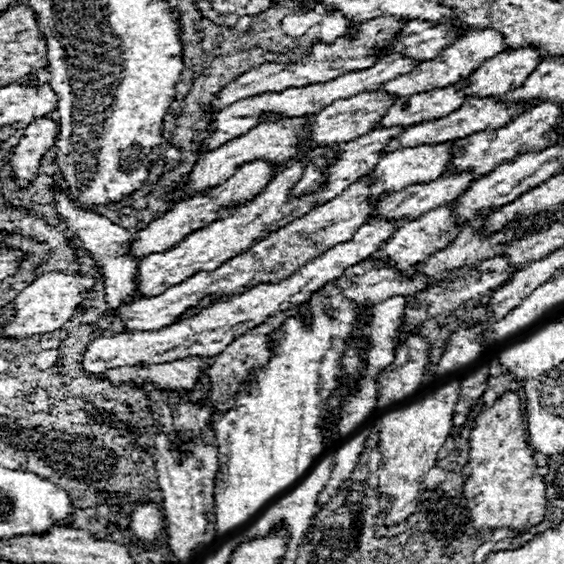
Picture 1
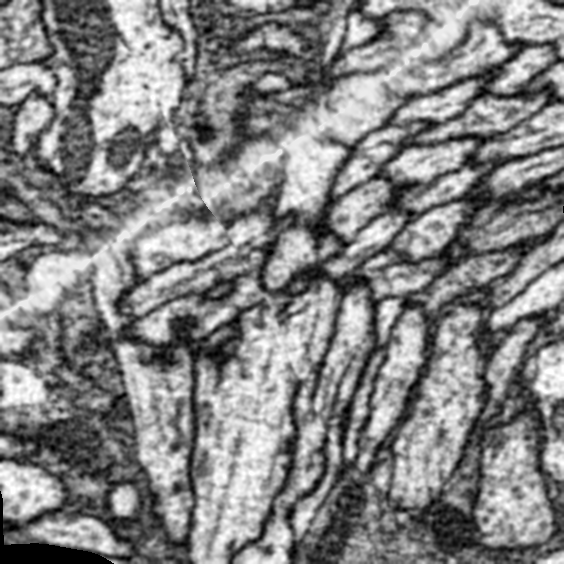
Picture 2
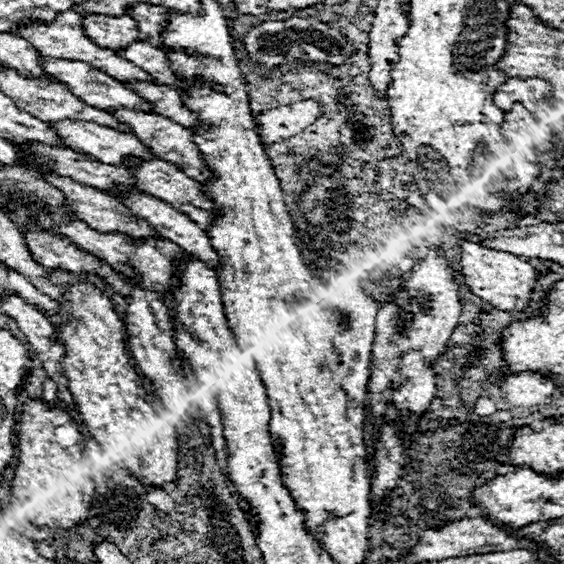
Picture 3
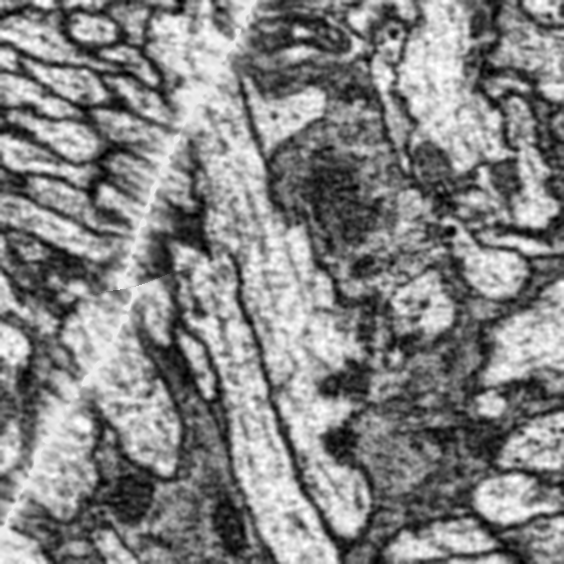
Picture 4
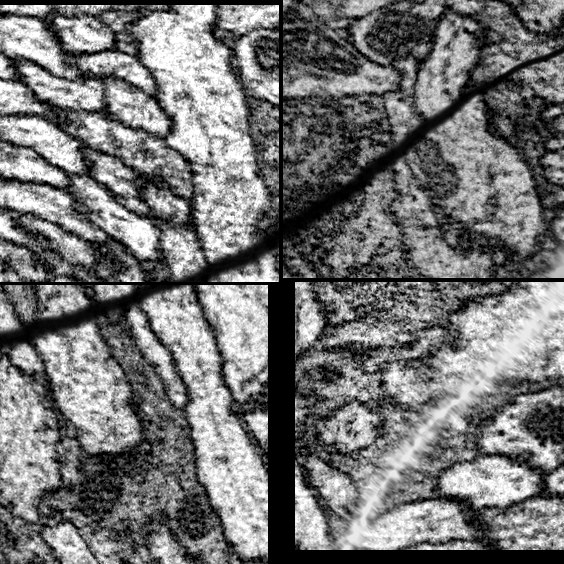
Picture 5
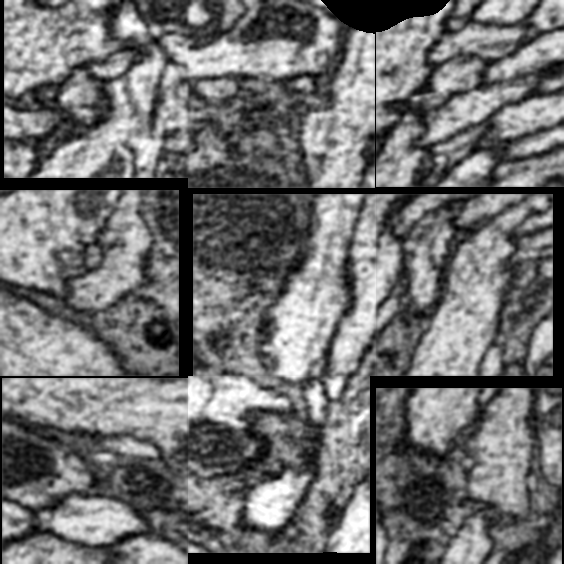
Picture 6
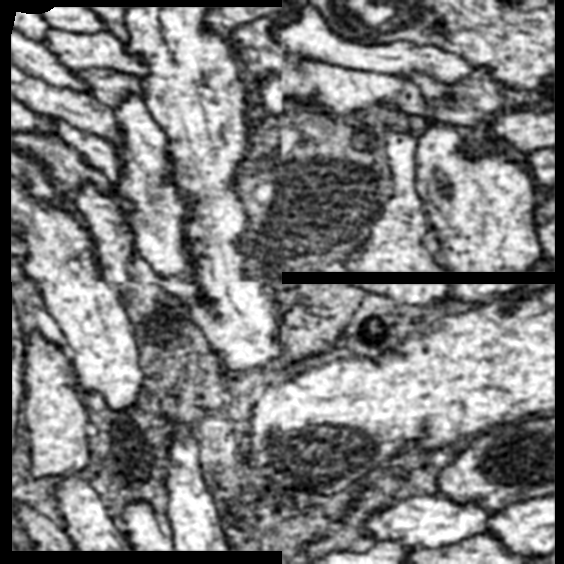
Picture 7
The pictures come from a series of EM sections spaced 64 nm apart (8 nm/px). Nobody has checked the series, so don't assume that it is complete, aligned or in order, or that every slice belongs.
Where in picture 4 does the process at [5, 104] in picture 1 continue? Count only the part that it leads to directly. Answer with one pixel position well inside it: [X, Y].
[507, 82]

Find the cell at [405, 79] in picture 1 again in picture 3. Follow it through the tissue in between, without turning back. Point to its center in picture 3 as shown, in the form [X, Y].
[66, 38]

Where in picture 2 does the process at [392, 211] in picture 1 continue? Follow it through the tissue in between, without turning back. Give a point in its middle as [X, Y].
[450, 187]

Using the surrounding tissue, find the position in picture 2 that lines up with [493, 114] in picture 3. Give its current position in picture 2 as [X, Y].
[63, 98]

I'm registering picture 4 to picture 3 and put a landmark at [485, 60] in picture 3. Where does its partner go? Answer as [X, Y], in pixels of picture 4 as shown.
[484, 54]

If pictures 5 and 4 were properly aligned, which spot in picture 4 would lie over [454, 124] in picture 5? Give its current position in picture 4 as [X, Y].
[457, 135]

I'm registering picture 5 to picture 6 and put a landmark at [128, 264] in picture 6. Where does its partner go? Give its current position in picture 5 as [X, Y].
[402, 245]

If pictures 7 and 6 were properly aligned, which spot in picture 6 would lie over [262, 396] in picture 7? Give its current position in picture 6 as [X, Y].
[294, 402]

